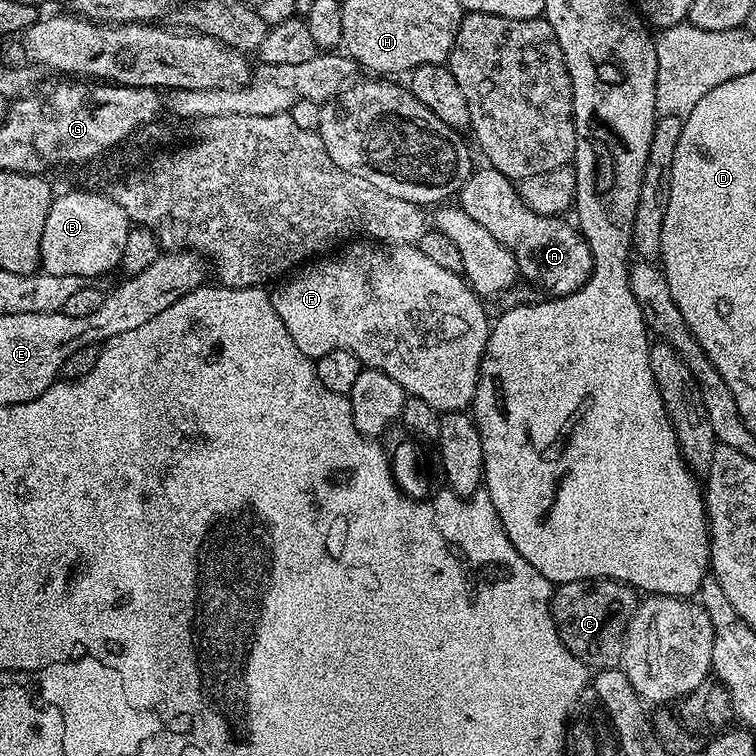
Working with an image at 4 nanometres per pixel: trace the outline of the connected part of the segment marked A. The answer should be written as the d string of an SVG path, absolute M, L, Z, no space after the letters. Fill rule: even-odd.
M491 166L477 167L466 178L458 193L458 206L478 226L494 234L510 254L514 254L516 271L521 281L540 289L552 298L569 296L588 281L592 273L592 251L584 235L571 219L563 215L538 214L526 206L519 187L509 176Z

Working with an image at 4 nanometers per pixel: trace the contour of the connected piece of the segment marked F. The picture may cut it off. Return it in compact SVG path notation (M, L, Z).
M352 242L341 247L335 254L328 254L323 258L316 258L311 262L299 265L291 274L285 275L276 286L277 288L271 289L270 292L272 305L282 322L282 326L286 326L294 346L298 346L298 350L302 350L302 354L315 358L322 354L330 354L330 350L338 350L339 348L350 350L350 354L354 354L360 359L363 367L381 368L383 372L390 374L390 378L394 378L394 382L398 382L398 386L404 388L407 395L422 398L422 401L435 408L440 414L462 412L471 405L480 377L480 359L484 356L484 347L488 341L490 317L481 297L476 295L475 290L468 285L468 281L464 279L463 275L436 265L430 258L426 258L426 254L422 254L419 246L383 242Z

